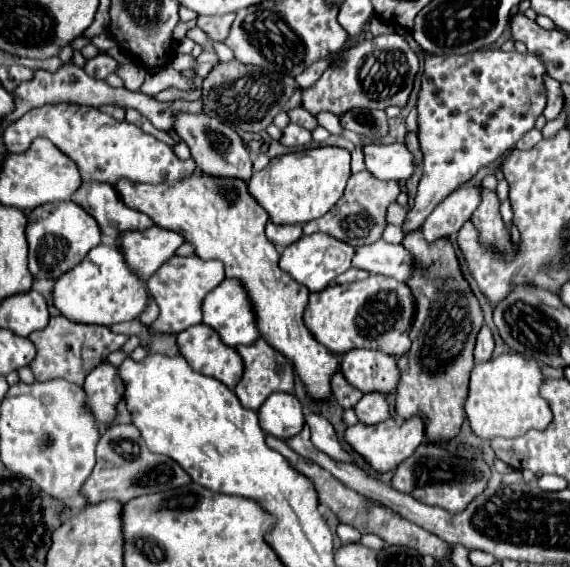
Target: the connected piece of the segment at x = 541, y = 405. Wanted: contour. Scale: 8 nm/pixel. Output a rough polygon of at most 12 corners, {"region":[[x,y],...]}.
{"region":[[520,353],[474,365],[466,399],[482,439],[544,431],[540,363]]}

